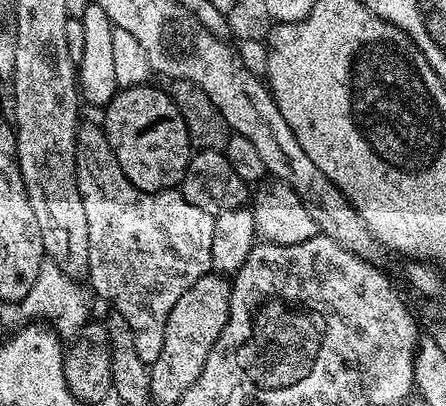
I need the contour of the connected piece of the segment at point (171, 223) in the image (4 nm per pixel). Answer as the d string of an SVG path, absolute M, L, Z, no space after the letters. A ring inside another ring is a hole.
M84 122L76 129L76 185L82 198L82 206L86 209L86 234L88 235L87 283L95 295L97 292L102 299L109 300L112 303L111 307L120 312L122 318L126 318L126 322L130 322L130 330L134 330L134 350L138 350L138 358L142 358L142 362L150 366L158 358L158 354L162 354L162 338L166 334L166 318L170 318L170 310L174 310L174 302L178 302L178 298L182 298L182 294L186 294L186 290L190 290L190 286L194 286L194 282L198 282L198 278L207 276L212 272L210 245L214 242L213 213L198 210L198 206L190 206L190 202L186 202L186 198L176 190L162 192L138 190L126 178L122 166L118 166L118 158L114 158L114 150L99 123L87 124L87 122Z

